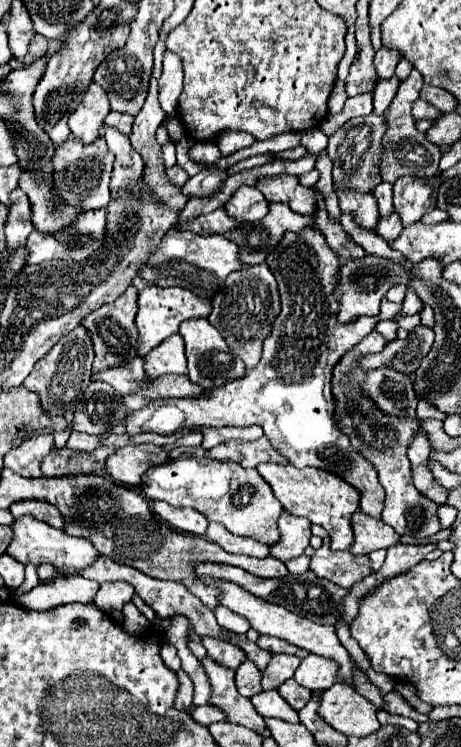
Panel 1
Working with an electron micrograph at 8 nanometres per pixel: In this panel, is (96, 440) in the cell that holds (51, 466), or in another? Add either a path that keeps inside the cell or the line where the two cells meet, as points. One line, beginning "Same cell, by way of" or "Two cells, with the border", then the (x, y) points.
Two cells, with the border (65, 447), (69, 450), (72, 450), (73, 452), (85, 453), (91, 452), (92, 450), (96, 450), (96, 448), (100, 448), (100, 446), (103, 445)

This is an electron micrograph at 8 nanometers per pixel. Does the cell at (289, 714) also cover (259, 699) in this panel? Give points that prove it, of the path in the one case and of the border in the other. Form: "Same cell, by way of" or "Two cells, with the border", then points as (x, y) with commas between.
Same cell, by way of (274, 710)

